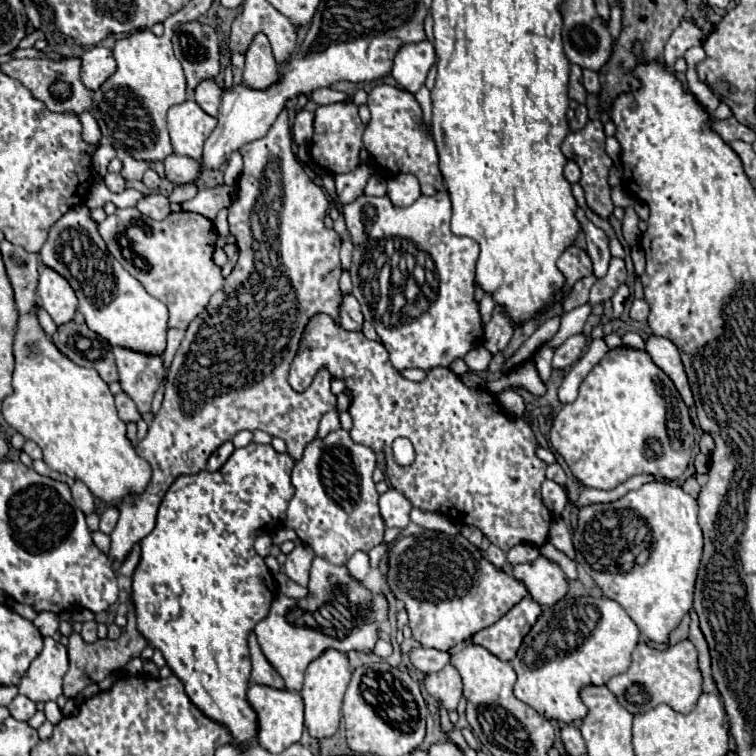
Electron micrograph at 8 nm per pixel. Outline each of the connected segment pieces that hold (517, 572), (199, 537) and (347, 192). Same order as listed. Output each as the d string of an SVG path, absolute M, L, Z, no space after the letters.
M538 556L532 564L516 564L512 576L520 580L540 606L552 606L568 592L568 582L558 564Z
M250 442L246 448L234 450L234 454L228 458L228 462L218 472L202 470L202 472L192 474L192 476L178 476L174 480L174 484L168 488L168 492L164 494L162 502L160 502L154 530L140 540L142 554L140 554L140 562L136 566L136 570L132 574L132 604L136 608L136 622L138 622L140 634L148 640L148 644L152 644L154 648L158 648L164 654L166 664L182 680L190 700L208 718L212 718L212 720L224 724L226 728L230 728L234 740L238 740L240 744L244 744L246 740L256 736L256 714L250 708L250 704L246 702L246 690L248 690L248 678L250 678L248 632L254 630L256 622L266 618L266 610L270 610L270 602L274 600L274 594L276 594L276 584L272 580L272 574L270 574L268 566L264 564L264 558L256 554L254 540L258 536L262 536L262 532L270 532L276 524L284 524L286 522L286 508L288 508L290 498L294 496L294 486L290 486L292 466L294 466L294 460L288 454L278 454L272 446L262 446L262 444Z
M360 164L356 170L352 170L348 174L336 174L334 180L336 180L336 190L340 196L340 202L346 204L346 202L352 202L354 198L358 198L358 194L364 192L368 178L370 178L370 170L366 164Z

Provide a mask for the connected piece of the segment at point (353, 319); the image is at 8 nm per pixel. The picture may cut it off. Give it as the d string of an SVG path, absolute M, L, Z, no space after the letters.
M342 294L340 302L340 322L346 330L362 330L362 312L358 306L358 300L352 294Z

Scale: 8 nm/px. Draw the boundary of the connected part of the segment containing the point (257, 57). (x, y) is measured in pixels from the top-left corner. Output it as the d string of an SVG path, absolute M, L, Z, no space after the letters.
M258 34L246 52L244 84L252 90L266 90L280 80L278 76L278 64L270 50L268 38L264 34Z

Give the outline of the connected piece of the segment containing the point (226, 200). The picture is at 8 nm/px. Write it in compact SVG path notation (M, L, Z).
M220 184L214 188L202 188L192 200L182 202L182 210L188 212L198 212L210 220L216 218L216 214L222 208L228 208L236 198L236 188L228 186L228 184Z

